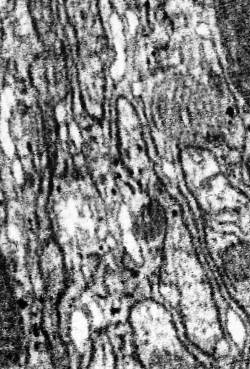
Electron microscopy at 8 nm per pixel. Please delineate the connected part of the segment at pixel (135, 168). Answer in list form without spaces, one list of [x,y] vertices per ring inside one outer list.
[[[118,98],[118,138],[122,164],[130,170],[132,178],[140,182],[142,190],[156,200],[160,192],[160,182],[154,174],[154,164],[146,154],[140,120],[126,98]]]

